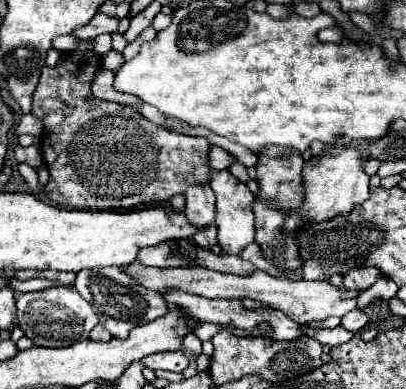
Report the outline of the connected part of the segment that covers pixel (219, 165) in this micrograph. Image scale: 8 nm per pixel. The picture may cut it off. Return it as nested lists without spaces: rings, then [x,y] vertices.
[[[211,146],[211,152],[209,152],[209,164],[213,170],[227,170],[231,168],[231,164],[235,164],[235,156],[229,154],[227,150],[219,148],[219,146]]]

